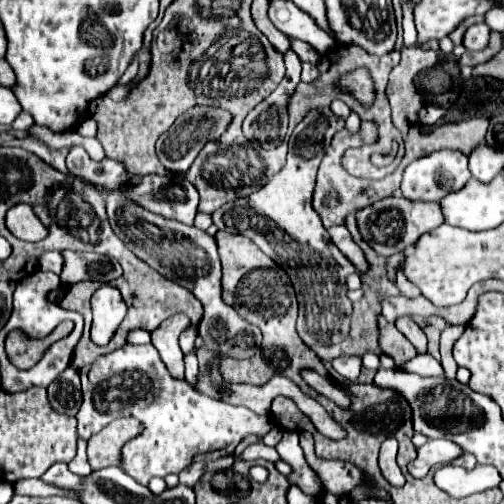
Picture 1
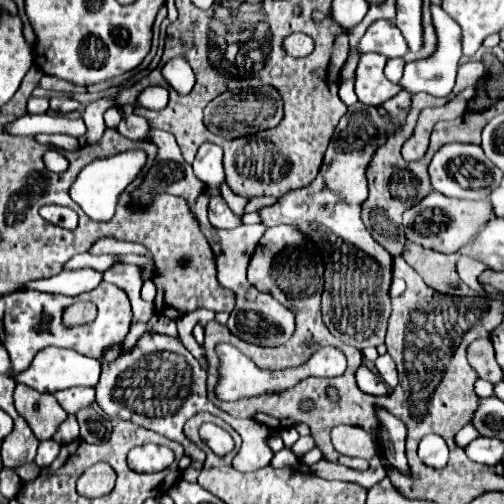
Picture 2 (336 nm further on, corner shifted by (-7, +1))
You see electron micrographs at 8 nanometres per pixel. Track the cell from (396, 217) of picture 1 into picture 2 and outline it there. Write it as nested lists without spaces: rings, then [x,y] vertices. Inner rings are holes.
[[[436,191],[428,193],[418,205],[410,207],[402,215],[402,231],[406,241],[418,243],[426,249],[440,253],[454,253],[470,243],[472,235],[492,217],[492,205],[488,201],[458,201],[448,199]]]

